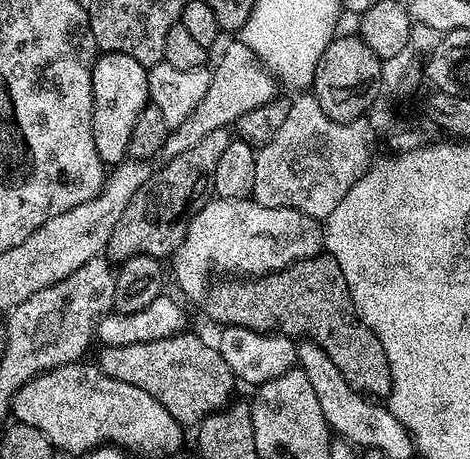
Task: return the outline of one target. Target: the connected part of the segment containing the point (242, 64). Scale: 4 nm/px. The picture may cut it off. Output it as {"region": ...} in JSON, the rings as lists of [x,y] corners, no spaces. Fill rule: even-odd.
{"region":[[[241,41],[230,43],[222,51],[218,64],[212,67],[208,93],[204,93],[204,101],[192,109],[192,113],[179,125],[167,134],[166,144],[160,152],[163,160],[176,157],[180,153],[186,153],[192,149],[212,129],[221,127],[229,128],[237,124],[237,121],[248,109],[260,109],[268,101],[272,101],[279,94],[280,83],[271,72],[267,71],[262,63],[254,56],[252,49]]]}

